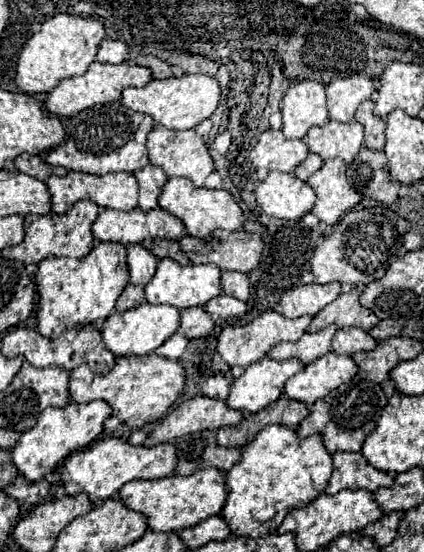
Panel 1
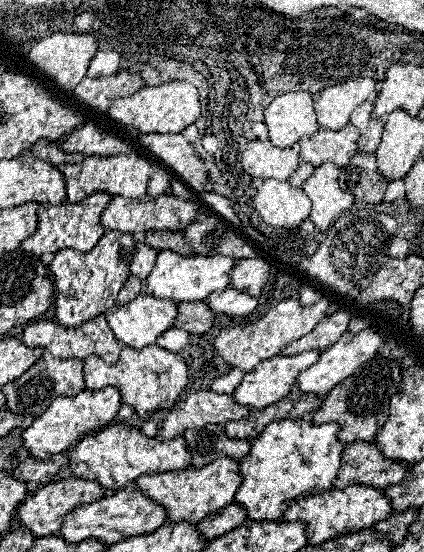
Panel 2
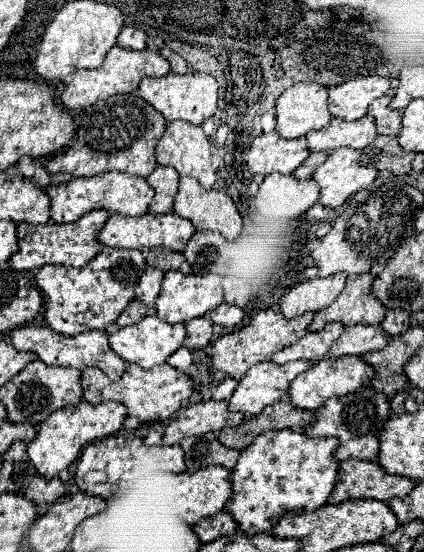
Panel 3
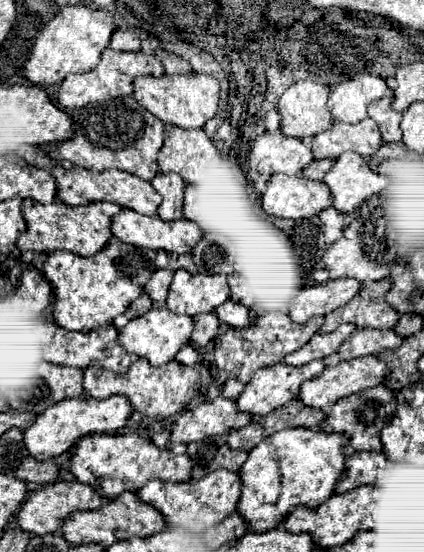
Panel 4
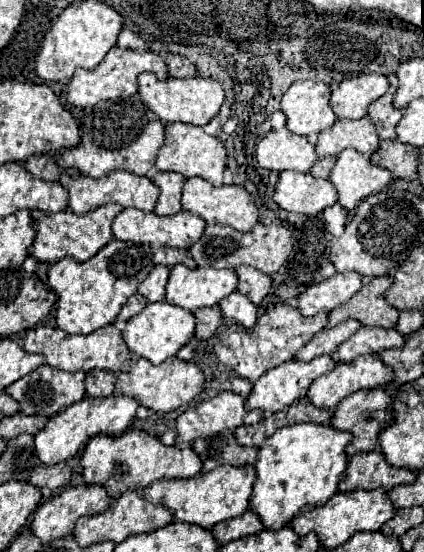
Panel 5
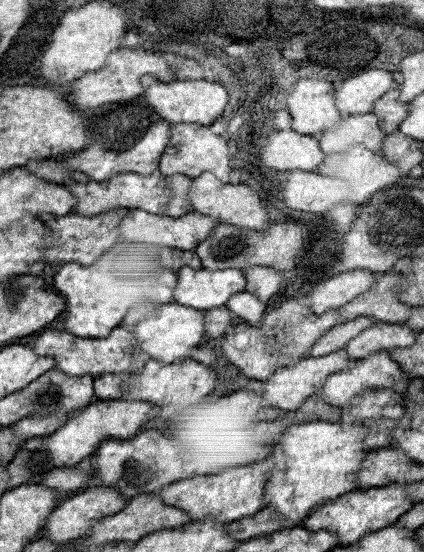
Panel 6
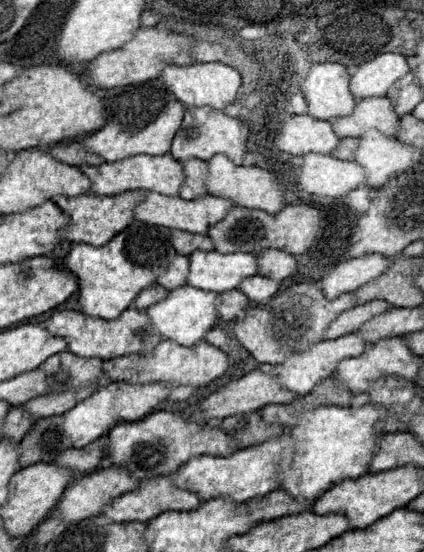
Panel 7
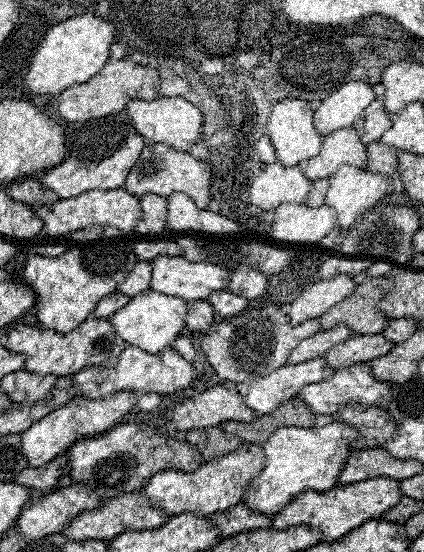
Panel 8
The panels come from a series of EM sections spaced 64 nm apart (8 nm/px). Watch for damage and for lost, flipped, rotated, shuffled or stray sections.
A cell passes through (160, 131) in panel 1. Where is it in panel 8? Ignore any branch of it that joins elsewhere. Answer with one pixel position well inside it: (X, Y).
(162, 171)

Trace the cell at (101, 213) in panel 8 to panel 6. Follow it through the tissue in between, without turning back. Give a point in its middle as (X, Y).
(125, 191)

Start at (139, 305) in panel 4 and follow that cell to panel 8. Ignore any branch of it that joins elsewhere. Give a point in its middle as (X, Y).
(107, 309)

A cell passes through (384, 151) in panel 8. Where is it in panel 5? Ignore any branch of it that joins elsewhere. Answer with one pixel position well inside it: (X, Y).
(403, 162)

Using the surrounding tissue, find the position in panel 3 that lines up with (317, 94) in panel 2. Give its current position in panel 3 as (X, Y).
(330, 86)

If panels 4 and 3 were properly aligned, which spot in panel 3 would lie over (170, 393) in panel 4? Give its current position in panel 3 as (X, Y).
(168, 396)

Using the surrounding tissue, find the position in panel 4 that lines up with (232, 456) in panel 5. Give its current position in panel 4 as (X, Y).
(227, 459)

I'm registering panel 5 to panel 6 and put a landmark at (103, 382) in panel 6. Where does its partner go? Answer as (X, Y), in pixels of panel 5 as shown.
(95, 379)

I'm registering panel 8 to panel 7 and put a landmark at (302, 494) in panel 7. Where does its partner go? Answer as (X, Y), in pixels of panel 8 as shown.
(259, 509)

